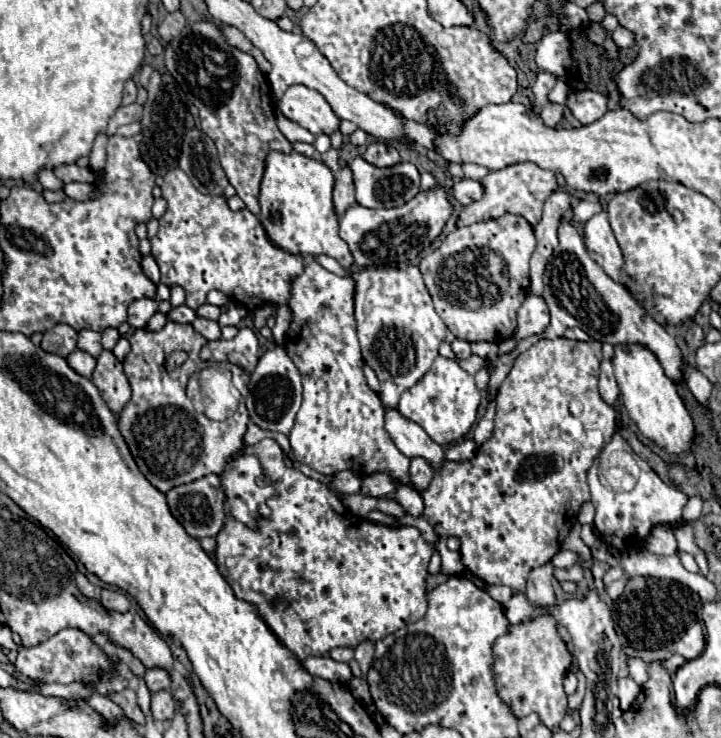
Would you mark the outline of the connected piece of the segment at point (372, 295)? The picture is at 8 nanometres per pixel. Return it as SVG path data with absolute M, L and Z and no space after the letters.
M315 258L325 270L337 276L349 276L355 282L355 320L363 360L373 368L381 382L383 406L399 406L399 398L431 368L439 356L439 344L447 336L447 326L433 308L431 294L423 286L423 276L414 265L367 266L361 272L347 272L335 258Z

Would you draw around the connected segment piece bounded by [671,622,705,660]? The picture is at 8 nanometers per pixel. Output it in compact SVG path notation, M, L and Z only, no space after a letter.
M695 622L695 624L685 632L685 636L683 636L679 642L671 644L671 650L673 650L675 654L685 656L687 660L693 660L693 658L697 658L697 656L703 652L703 646L705 646L703 630L701 630L701 624Z

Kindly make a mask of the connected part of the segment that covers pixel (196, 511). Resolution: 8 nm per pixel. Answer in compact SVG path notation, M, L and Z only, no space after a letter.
M207 474L195 482L171 488L167 492L167 504L169 510L173 514L173 518L185 528L185 532L197 540L205 538L205 536L217 536L217 532L223 528L225 524L225 494L219 482L217 474Z

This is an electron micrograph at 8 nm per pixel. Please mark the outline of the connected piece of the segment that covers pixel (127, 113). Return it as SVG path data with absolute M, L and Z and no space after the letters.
M129 104L129 106L119 106L117 112L113 114L113 118L109 120L109 126L107 126L107 134L115 134L115 130L123 124L131 124L131 122L139 122L141 120L141 112L143 112L143 106L139 104Z

